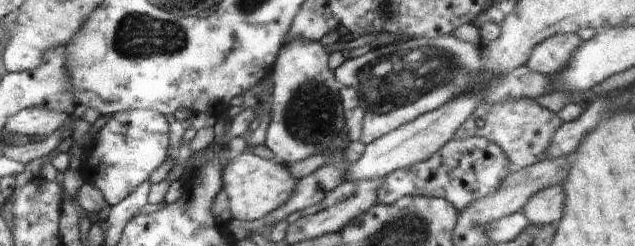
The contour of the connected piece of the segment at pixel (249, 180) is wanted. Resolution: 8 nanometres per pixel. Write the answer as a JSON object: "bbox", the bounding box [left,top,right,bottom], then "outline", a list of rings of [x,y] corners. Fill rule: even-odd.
{"bbox":[222,150,298,222],"outline":[[[245,150],[234,160],[228,160],[223,168],[222,183],[224,192],[230,201],[232,219],[254,222],[264,219],[276,208],[284,205],[293,194],[298,179],[294,179],[284,164],[256,156],[250,150]]]}

